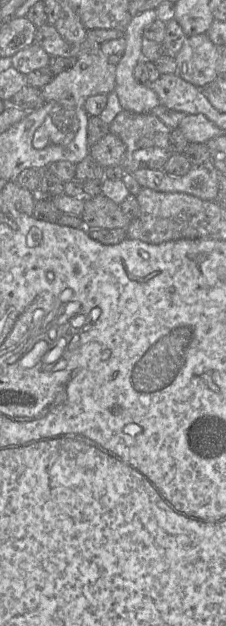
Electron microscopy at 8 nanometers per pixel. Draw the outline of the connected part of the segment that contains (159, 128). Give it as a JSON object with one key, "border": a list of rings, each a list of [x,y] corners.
{"border":[[[123,109],[110,124],[109,132],[117,135],[126,147],[126,158],[123,162],[125,172],[162,169],[172,154],[169,145],[171,129],[151,113],[134,113]]]}

